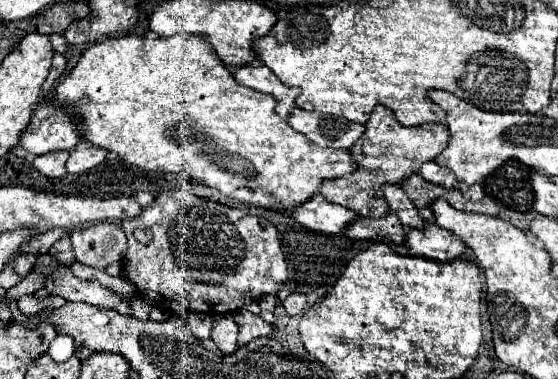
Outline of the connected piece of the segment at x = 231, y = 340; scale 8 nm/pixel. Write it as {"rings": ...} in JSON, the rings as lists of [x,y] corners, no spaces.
{"rings":[[[218,314],[214,316],[214,326],[212,326],[212,340],[220,348],[222,354],[232,354],[236,352],[238,344],[238,326],[232,318],[232,314]]]}

